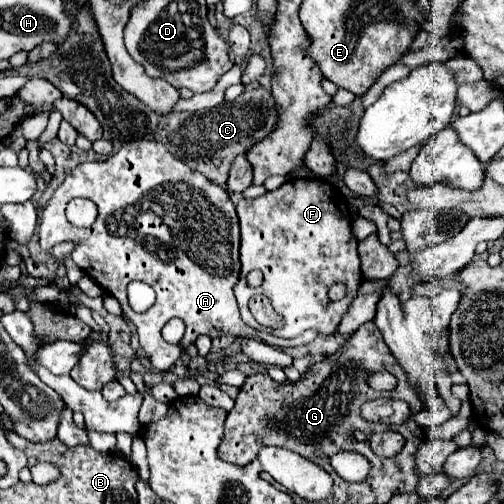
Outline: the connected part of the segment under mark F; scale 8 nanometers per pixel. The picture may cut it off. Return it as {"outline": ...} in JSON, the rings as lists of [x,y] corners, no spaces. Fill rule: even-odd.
{"outline":[[[293,178],[259,198],[241,198],[237,216],[241,224],[241,274],[233,292],[243,322],[249,324],[249,298],[263,294],[271,304],[293,304],[291,318],[305,322],[309,316],[311,328],[317,330],[317,334],[335,334],[363,282],[357,254],[359,242],[351,232],[351,210],[339,188],[323,178]],[[249,268],[263,272],[265,278],[259,288],[245,284]],[[333,282],[347,286],[347,296],[339,302],[331,302],[327,296]]]}

